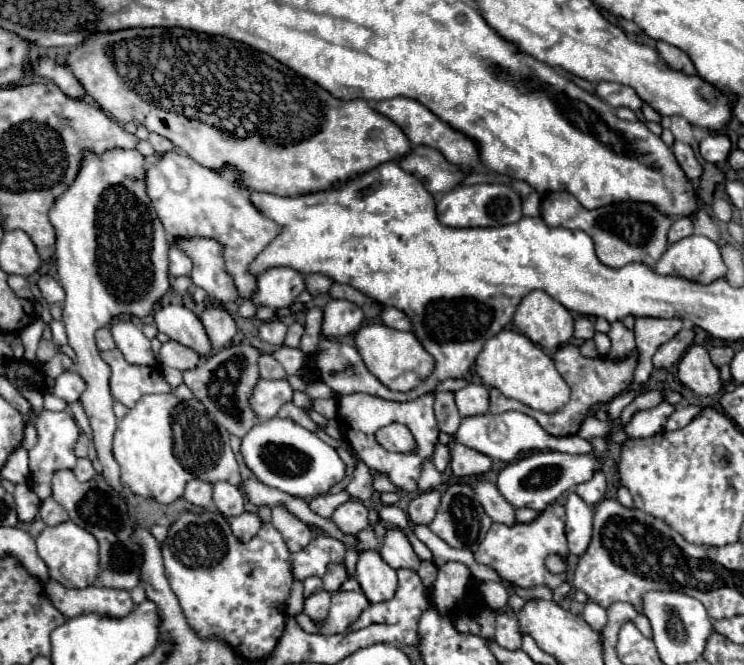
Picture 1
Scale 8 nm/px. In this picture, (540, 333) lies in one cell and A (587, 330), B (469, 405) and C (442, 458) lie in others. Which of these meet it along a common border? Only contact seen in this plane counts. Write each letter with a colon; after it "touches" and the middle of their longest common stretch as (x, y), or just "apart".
A: touches (573, 325)
B: apart
C: apart

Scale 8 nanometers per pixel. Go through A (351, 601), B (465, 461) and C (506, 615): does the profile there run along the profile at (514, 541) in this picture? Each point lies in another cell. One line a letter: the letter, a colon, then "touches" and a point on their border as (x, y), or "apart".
A: apart
B: apart
C: apart

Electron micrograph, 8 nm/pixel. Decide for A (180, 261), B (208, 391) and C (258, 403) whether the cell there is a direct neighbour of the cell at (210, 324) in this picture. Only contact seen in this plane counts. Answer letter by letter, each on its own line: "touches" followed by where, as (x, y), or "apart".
A: apart
B: touches (223, 347)
C: apart

